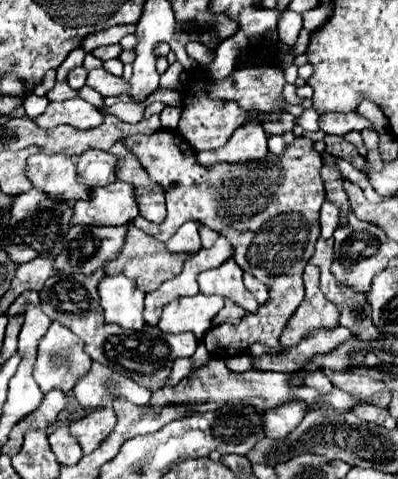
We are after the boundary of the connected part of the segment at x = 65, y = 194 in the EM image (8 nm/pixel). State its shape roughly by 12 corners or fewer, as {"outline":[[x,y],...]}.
{"outline":[[66,153],[28,157],[36,189],[64,201],[88,199]]}

